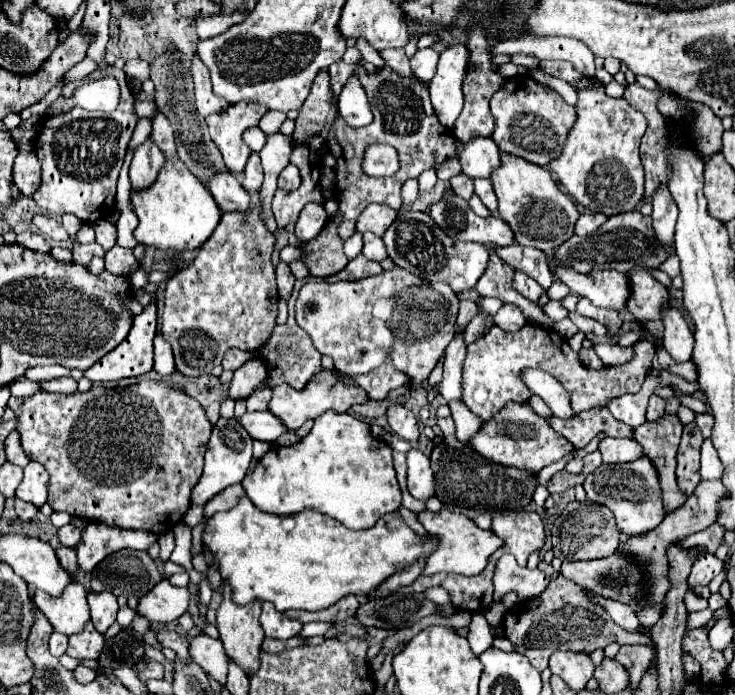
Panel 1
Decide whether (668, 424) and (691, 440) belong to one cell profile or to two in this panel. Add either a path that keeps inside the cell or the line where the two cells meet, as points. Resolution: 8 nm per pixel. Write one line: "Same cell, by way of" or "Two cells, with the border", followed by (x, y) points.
Two cells, with the border (683, 425), (681, 442), (678, 446), (676, 456), (676, 476), (681, 491), (684, 492), (684, 494), (687, 494), (689, 497)

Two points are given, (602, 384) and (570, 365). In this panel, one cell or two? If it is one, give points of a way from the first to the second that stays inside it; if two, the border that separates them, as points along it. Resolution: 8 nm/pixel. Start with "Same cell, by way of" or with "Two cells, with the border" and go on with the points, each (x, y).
Same cell, by way of (592, 379)

